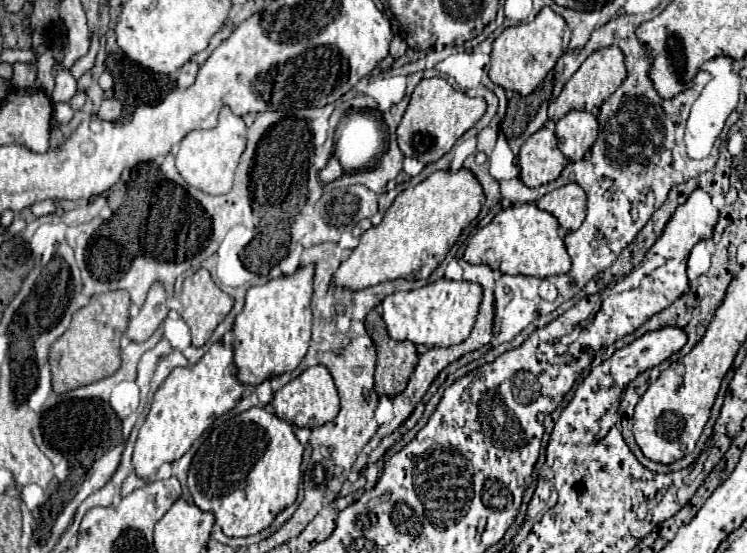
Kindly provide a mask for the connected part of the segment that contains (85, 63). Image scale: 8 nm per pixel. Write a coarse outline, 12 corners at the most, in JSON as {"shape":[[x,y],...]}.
{"shape":[[94,34],[90,50],[71,67],[78,80],[94,65],[99,37]]}

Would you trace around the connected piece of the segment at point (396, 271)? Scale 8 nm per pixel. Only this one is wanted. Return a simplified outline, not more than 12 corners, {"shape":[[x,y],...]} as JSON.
{"shape":[[468,168],[400,192],[334,274],[426,280],[480,214]]}

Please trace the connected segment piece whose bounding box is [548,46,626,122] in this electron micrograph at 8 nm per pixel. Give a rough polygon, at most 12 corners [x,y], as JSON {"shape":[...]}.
{"shape":[[618,46],[592,52],[548,118],[602,106],[626,78]]}

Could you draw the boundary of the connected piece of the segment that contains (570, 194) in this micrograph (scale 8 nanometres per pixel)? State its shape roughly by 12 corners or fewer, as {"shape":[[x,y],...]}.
{"shape":[[570,182],[542,196],[538,208],[564,230],[586,218],[586,194]]}

